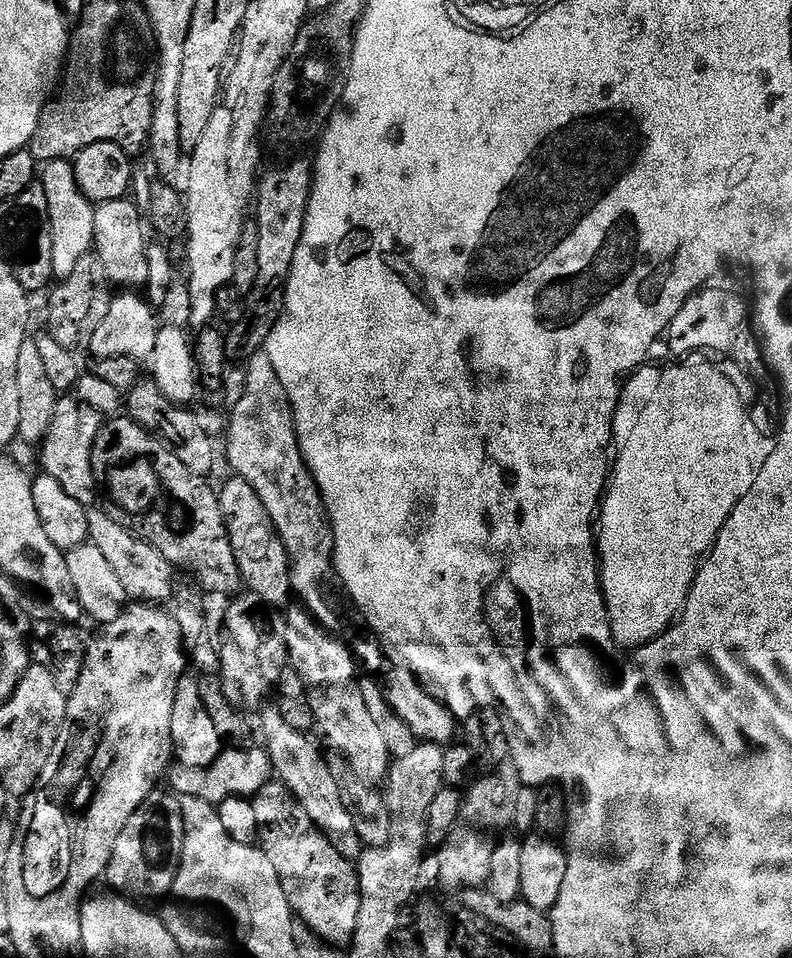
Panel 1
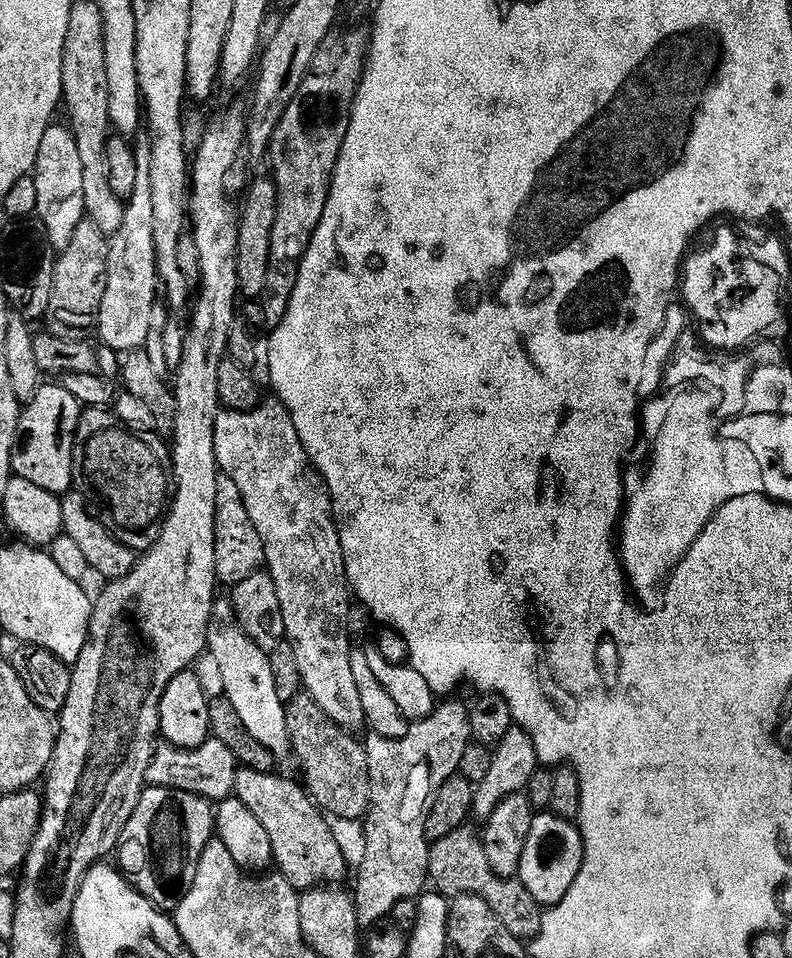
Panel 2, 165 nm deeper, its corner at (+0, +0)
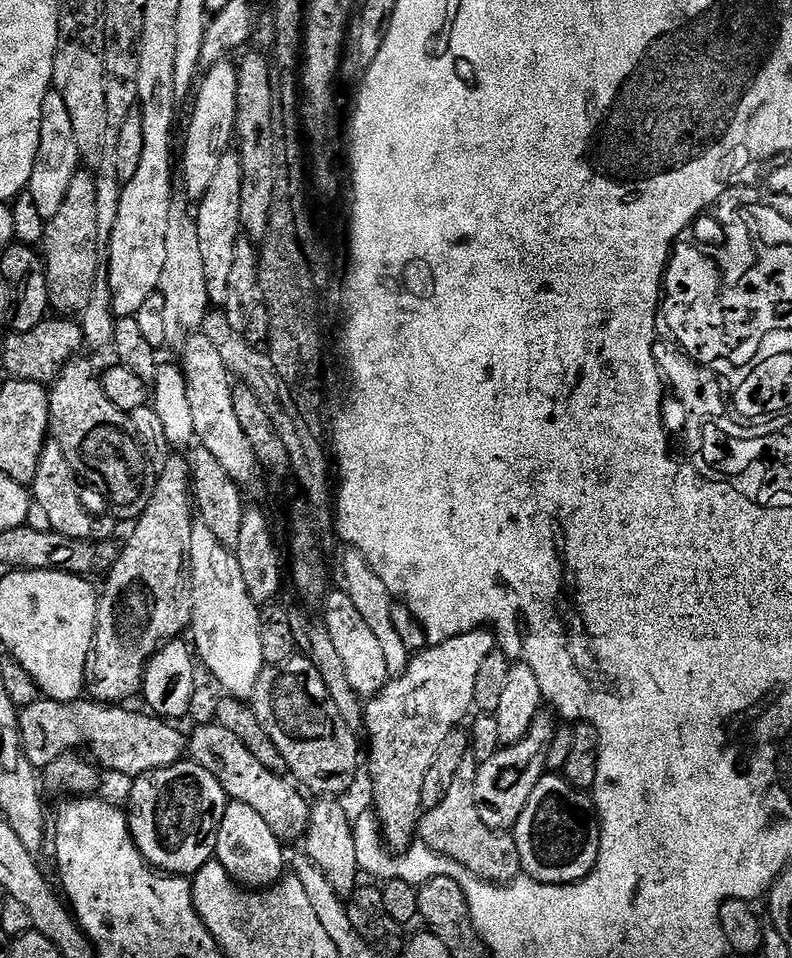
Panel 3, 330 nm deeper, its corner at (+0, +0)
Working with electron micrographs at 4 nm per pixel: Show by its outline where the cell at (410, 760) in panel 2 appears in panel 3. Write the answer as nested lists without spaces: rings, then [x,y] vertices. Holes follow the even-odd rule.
[[[477,630],[475,632],[467,632],[461,636],[450,638],[441,644],[434,644],[417,652],[408,661],[408,668],[400,675],[393,675],[388,681],[388,685],[380,691],[376,696],[371,697],[364,704],[364,726],[363,731],[368,732],[368,744],[366,740],[366,768],[368,764],[368,772],[372,775],[372,796],[376,799],[376,809],[374,815],[380,822],[380,831],[384,837],[385,844],[393,853],[399,854],[412,847],[418,836],[418,825],[422,815],[422,782],[426,782],[426,770],[430,770],[433,758],[438,754],[438,746],[442,746],[442,742],[446,742],[446,734],[457,731],[458,726],[473,711],[474,708],[474,678],[478,678],[478,666],[482,666],[482,658],[486,658],[491,652],[497,651],[495,635],[488,630]]]

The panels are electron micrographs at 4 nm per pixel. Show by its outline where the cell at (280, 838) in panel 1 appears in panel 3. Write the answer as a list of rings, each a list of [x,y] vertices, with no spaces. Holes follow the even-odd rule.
[[[213,722],[193,727],[192,730],[192,734],[190,732],[187,737],[187,751],[190,756],[192,754],[191,759],[210,770],[214,778],[218,778],[229,801],[237,800],[254,806],[254,810],[258,810],[258,814],[266,818],[266,826],[270,826],[270,830],[281,841],[289,842],[295,836],[296,839],[303,837],[308,830],[310,804],[309,801],[304,801],[305,793],[291,779],[262,766],[262,762],[258,762],[258,758],[250,754],[242,738],[236,737],[231,730],[226,730],[226,726]]]

